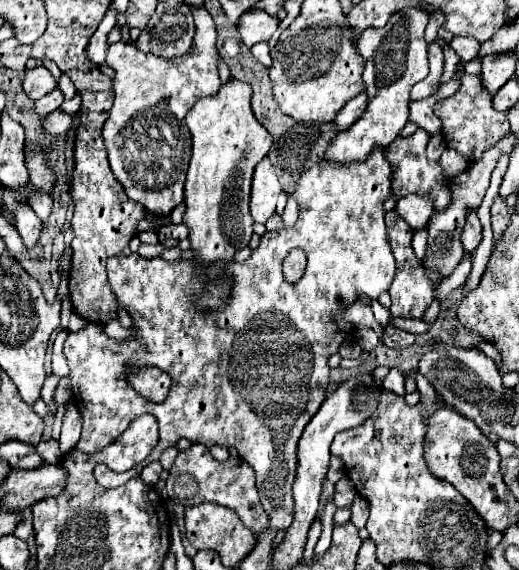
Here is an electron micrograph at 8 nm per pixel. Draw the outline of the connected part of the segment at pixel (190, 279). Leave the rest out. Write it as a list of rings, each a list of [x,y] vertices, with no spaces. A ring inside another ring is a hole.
[[[373,148],[373,152],[369,154],[367,160],[363,162],[351,162],[351,164],[339,164],[339,162],[321,162],[321,164],[315,164],[313,168],[309,168],[307,172],[301,174],[299,182],[297,182],[297,188],[293,192],[293,196],[297,198],[299,202],[299,220],[293,228],[281,228],[281,230],[275,230],[275,232],[265,232],[261,236],[261,244],[251,252],[251,256],[243,262],[235,262],[231,260],[229,264],[227,262],[213,262],[209,266],[201,266],[201,264],[193,264],[193,260],[177,260],[177,262],[167,262],[163,260],[161,256],[159,258],[143,258],[139,256],[137,252],[129,254],[129,256],[113,256],[113,260],[109,260],[107,264],[107,276],[109,276],[109,284],[113,288],[113,294],[119,302],[121,308],[125,308],[133,322],[135,322],[135,332],[137,336],[133,340],[113,340],[109,338],[101,326],[97,324],[87,324],[83,330],[79,332],[69,332],[65,344],[63,344],[63,354],[69,362],[69,380],[71,380],[71,390],[73,390],[73,400],[75,404],[79,406],[81,414],[83,414],[83,432],[81,432],[81,438],[77,442],[77,450],[81,452],[89,452],[89,454],[95,454],[99,450],[103,450],[107,444],[115,442],[123,432],[125,428],[131,424],[131,420],[135,420],[137,416],[141,414],[153,414],[159,422],[159,444],[155,446],[155,450],[141,462],[137,464],[133,470],[125,472],[125,474],[117,474],[113,470],[109,470],[105,464],[97,464],[95,466],[95,480],[103,486],[103,488],[117,488],[117,486],[123,486],[129,478],[141,474],[141,470],[149,464],[149,462],[155,462],[159,460],[161,452],[169,446],[175,446],[181,438],[187,438],[191,440],[193,444],[205,444],[207,448],[211,448],[213,444],[221,444],[221,446],[233,446],[237,448],[239,456],[255,470],[255,476],[257,476],[257,490],[259,490],[259,496],[261,496],[261,504],[265,508],[265,512],[269,514],[269,524],[271,528],[275,530],[285,530],[289,528],[289,518],[293,518],[293,496],[291,496],[291,486],[293,486],[293,480],[295,480],[295,474],[297,474],[297,440],[301,438],[301,432],[305,428],[305,424],[309,424],[309,420],[313,418],[313,412],[317,412],[317,408],[321,406],[321,402],[325,400],[325,390],[327,390],[327,382],[329,382],[329,356],[339,352],[341,344],[343,342],[354,342],[355,328],[347,322],[343,322],[343,316],[339,312],[339,306],[337,306],[337,298],[343,298],[345,302],[353,302],[357,300],[360,294],[366,295],[370,299],[378,299],[378,297],[389,290],[389,284],[395,276],[395,258],[391,254],[391,248],[389,248],[389,242],[387,242],[387,230],[385,230],[385,220],[383,220],[383,202],[387,200],[387,196],[391,196],[391,184],[389,184],[389,172],[391,172],[391,164],[385,156],[387,148]],[[293,248],[301,248],[305,254],[307,254],[307,270],[303,274],[303,278],[295,284],[289,284],[285,278],[283,278],[283,272],[281,272],[281,262],[283,258],[289,254],[289,250]],[[219,278],[233,278],[233,288],[229,292],[229,298],[227,298],[227,304],[221,308],[221,310],[197,310],[195,306],[195,298],[201,296],[201,292],[205,292],[207,284],[213,282],[213,280],[219,280]],[[125,364],[151,364],[151,366],[157,366],[161,370],[165,370],[173,384],[171,384],[171,392],[167,396],[165,402],[161,404],[153,404],[145,398],[141,398],[125,380]]]

